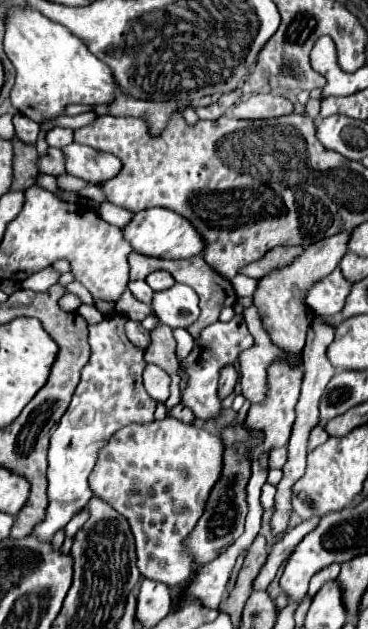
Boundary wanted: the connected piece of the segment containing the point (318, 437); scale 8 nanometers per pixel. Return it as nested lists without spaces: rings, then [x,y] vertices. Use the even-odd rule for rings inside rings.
[[[320,423],[318,427],[314,427],[314,431],[312,431],[312,435],[310,435],[310,443],[308,443],[308,449],[316,449],[318,445],[322,445],[326,439],[328,439],[330,435],[326,433],[326,429],[324,429],[324,425]]]

